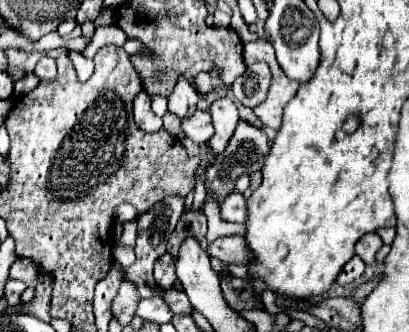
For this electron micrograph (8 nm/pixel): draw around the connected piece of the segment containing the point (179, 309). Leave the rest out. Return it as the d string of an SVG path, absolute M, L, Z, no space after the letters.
M164 291L164 295L160 295L162 299L166 299L166 303L173 312L174 315L188 315L192 313L192 307L190 307L190 301L184 292L174 291L175 295L172 295L172 291Z

